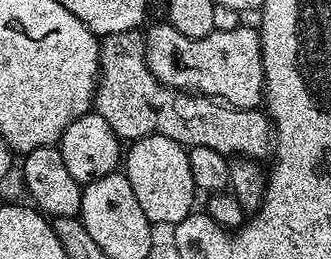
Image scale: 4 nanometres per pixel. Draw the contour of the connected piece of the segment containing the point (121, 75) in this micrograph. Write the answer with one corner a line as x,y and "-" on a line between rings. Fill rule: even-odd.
132,29
131,31
119,31
118,33
112,33
106,37
100,38
99,41
101,47
101,54
99,55
99,63
101,68
97,71
97,87
93,91
93,104
92,108
103,119
107,119
107,123
111,127
111,131
115,131
115,135
120,137
122,142
132,143
138,141
141,137
147,135
163,135
167,139
175,139
180,145
202,145
203,147
211,147
211,151
219,151
226,155
236,155
238,157
251,157
254,159
265,159
265,156
270,156
271,153
271,122
269,114
262,111
260,108
256,109
232,109
227,104
224,104
212,97
203,97
196,93
186,93
184,89
172,89
163,84
159,79
155,79
155,75
149,69
149,64
145,58
145,35
141,29

